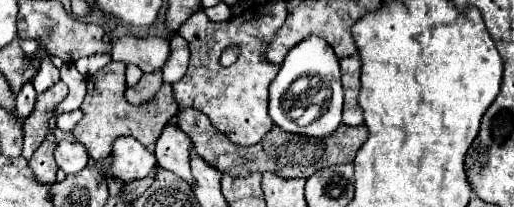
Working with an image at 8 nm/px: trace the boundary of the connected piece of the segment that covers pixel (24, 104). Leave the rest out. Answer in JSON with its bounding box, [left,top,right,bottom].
[17,83,37,117]

